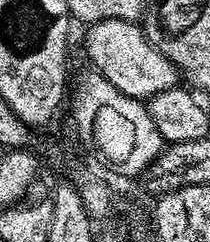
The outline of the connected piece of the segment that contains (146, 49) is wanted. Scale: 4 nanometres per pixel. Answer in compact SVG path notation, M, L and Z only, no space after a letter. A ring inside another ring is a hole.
M102 19L87 26L84 49L92 60L91 68L101 73L122 95L147 99L163 89L175 89L178 85L178 70L168 57L163 57L148 42L143 28L135 21L122 19ZM177 77L177 81L176 81Z

